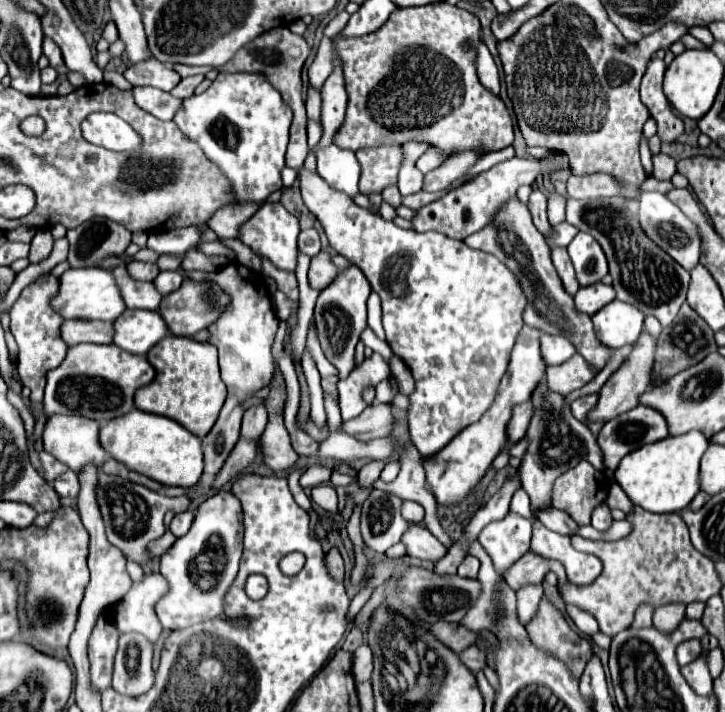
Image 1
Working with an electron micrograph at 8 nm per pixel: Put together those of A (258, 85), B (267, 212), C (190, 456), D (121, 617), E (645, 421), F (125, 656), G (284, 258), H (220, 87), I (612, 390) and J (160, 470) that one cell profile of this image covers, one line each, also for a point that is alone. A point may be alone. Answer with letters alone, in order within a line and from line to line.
A H
B G
C J
D
E
F
I

